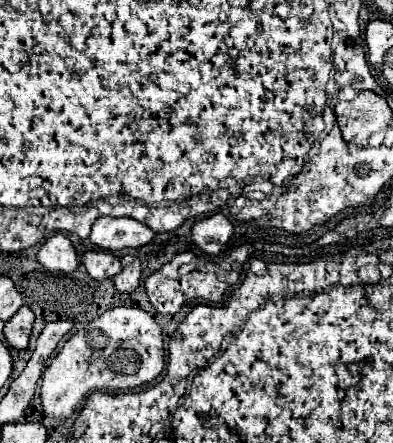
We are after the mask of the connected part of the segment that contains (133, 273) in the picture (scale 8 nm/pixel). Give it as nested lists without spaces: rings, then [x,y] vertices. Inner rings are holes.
[[[132,254],[124,256],[122,258],[122,272],[116,278],[112,278],[114,284],[116,284],[116,290],[120,290],[120,292],[136,290],[138,284],[140,284],[140,274],[142,274],[140,260]]]

